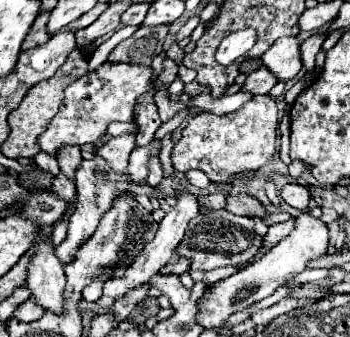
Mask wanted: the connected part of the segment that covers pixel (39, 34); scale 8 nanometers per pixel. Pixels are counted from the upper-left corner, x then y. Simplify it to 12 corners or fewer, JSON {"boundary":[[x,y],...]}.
{"boundary":[[32,26],[22,42],[22,50],[48,42],[44,26]]}

